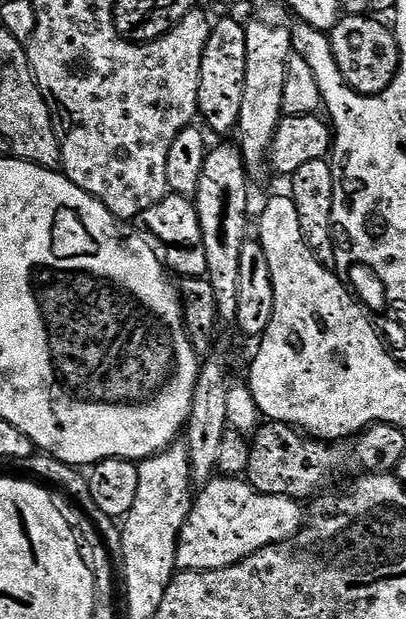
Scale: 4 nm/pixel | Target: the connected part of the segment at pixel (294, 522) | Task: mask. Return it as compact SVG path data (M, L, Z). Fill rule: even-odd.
M216 476L194 494L191 509L179 531L179 539L175 542L175 564L183 571L208 573L241 563L257 551L275 545L278 541L288 541L299 532L305 524L305 509L302 507L298 500L258 493L244 480Z

